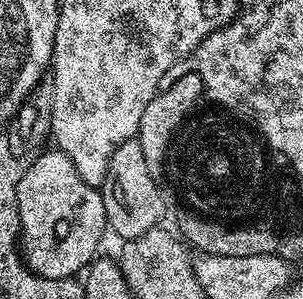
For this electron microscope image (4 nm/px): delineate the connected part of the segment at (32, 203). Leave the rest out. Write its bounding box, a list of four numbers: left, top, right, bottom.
[18,149,108,279]

